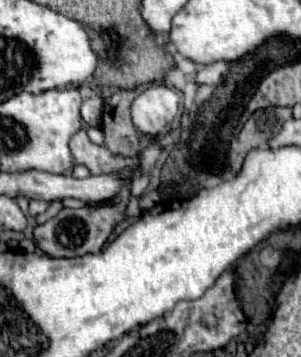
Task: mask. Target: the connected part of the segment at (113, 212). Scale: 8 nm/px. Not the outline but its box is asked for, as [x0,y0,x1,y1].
[33,186,129,258]

